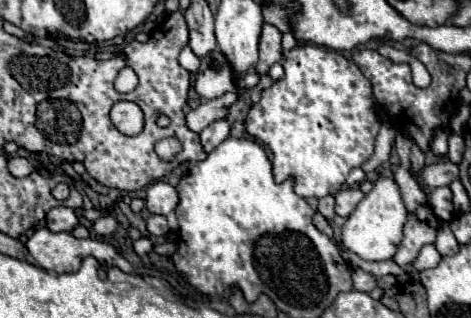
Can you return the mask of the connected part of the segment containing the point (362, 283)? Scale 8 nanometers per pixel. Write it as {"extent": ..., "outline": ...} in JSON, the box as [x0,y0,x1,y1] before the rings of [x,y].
{"extent":[353,268,377,292],"outline":[[[355,268],[353,270],[353,286],[355,286],[355,290],[371,292],[377,286],[377,278],[369,272],[363,272],[361,268]]]}

